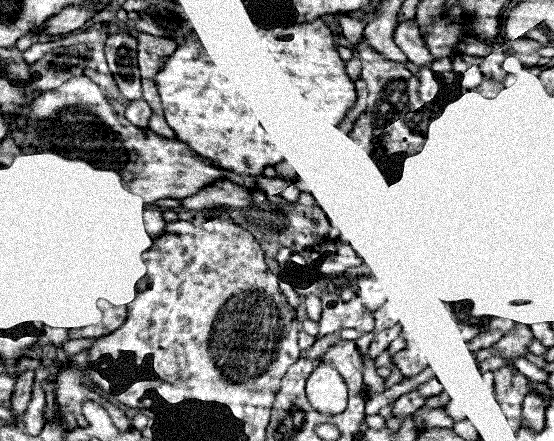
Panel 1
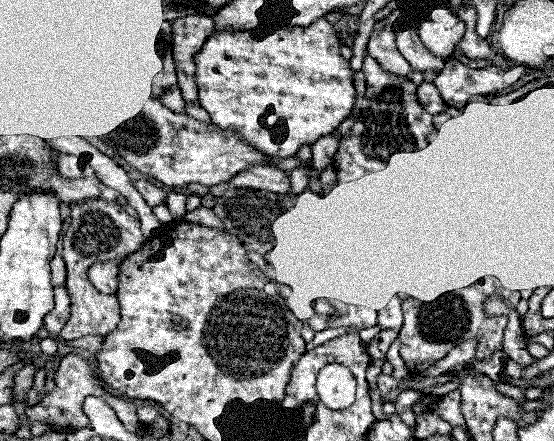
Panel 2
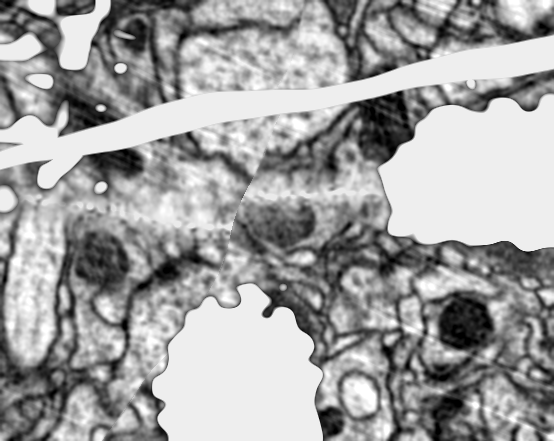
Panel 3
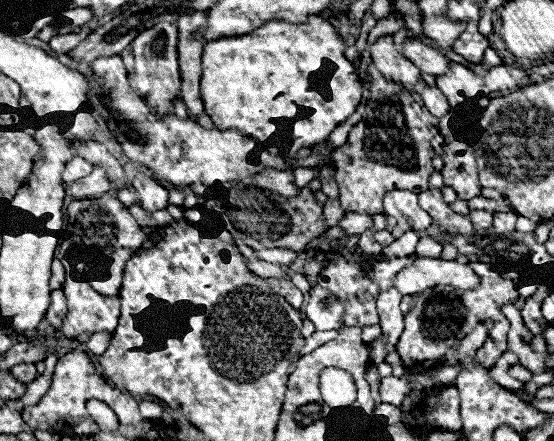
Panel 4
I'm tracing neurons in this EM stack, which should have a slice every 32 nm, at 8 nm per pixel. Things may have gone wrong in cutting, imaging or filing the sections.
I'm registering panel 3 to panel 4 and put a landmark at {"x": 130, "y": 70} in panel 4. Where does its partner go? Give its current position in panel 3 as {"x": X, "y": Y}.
{"x": 107, "y": 60}

